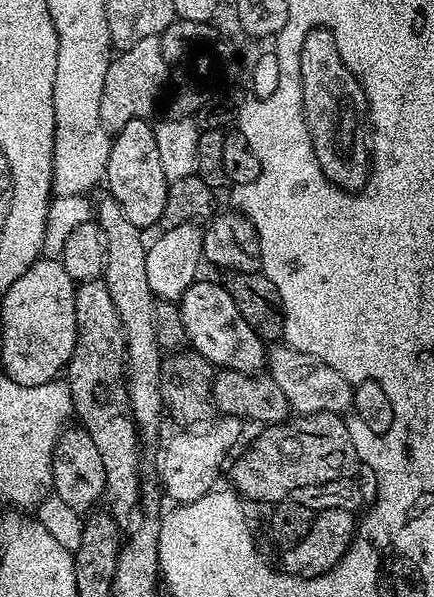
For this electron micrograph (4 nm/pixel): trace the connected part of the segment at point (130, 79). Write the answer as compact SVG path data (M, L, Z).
M144 37L136 45L119 50L110 60L110 68L104 77L104 93L100 93L100 117L107 131L117 133L128 121L146 119L154 111L154 102L166 83L168 65L164 53L160 53L158 37Z

